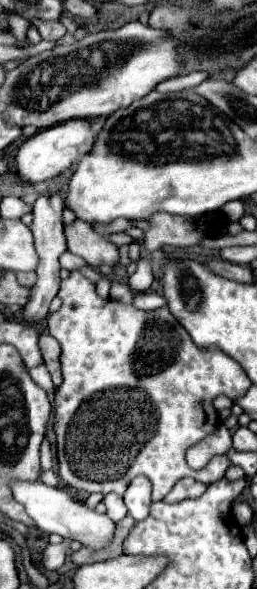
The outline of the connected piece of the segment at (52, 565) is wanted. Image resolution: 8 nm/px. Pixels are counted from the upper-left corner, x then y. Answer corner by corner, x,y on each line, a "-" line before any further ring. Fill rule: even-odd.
64,540
62,544
58,544
58,546
50,544
50,546
44,550
44,560
42,560
42,564
44,564
44,568
46,568
48,572
58,570
58,568
64,564
68,546
70,546
70,540

